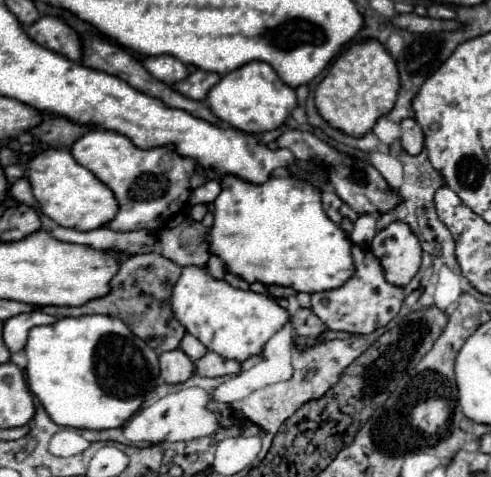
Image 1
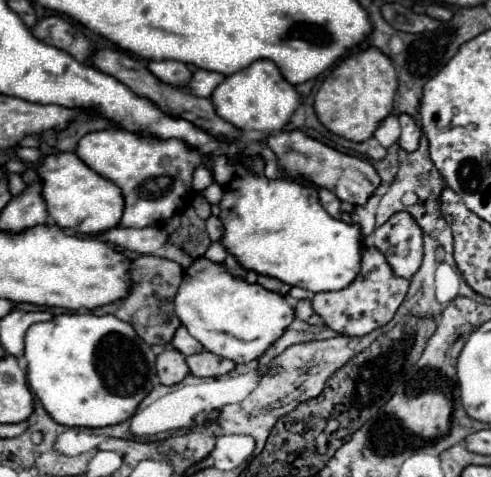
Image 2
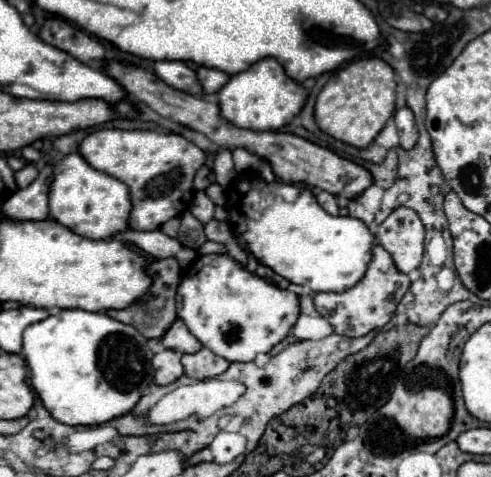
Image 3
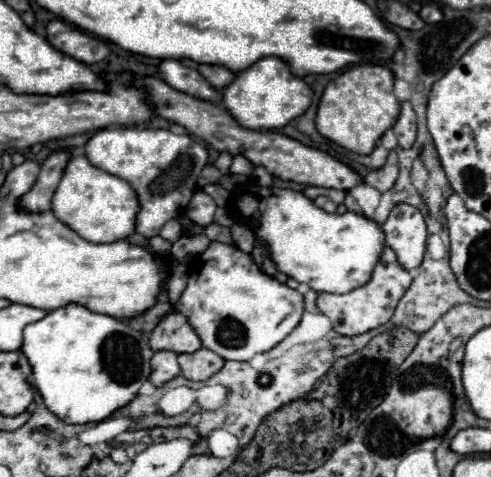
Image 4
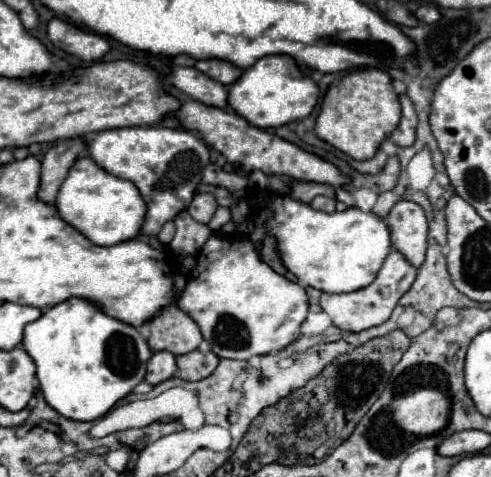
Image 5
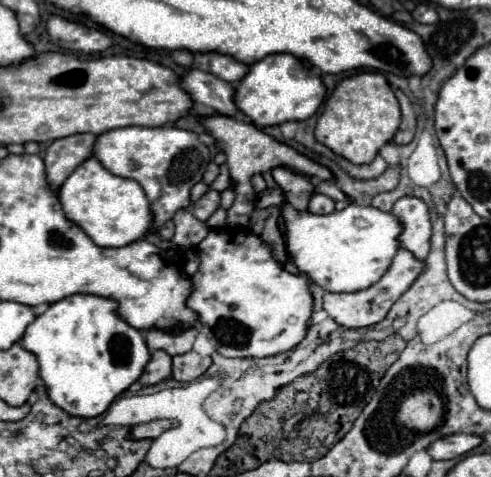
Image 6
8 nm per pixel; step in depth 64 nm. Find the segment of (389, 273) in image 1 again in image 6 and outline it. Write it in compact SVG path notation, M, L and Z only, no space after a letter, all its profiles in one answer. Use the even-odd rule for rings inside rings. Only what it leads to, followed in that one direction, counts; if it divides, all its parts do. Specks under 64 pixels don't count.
M404 196L396 200L392 212L400 218L404 232L400 236L400 242L404 248L408 248L418 260L424 260L430 252L430 234L432 234L432 222L430 212L424 200L416 196Z

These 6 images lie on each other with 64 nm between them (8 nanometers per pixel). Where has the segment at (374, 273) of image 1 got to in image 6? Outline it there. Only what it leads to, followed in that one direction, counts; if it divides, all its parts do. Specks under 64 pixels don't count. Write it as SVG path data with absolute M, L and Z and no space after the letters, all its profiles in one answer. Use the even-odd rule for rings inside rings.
M400 248L396 258L392 260L392 266L382 276L380 282L376 282L374 286L370 286L366 290L352 292L352 294L326 292L324 294L324 310L328 312L330 318L334 318L340 326L346 326L346 328L366 328L366 326L378 324L388 314L392 304L414 284L414 280L420 276L422 270L424 270L424 262L416 260L416 256L412 256L412 252L408 252L406 248Z

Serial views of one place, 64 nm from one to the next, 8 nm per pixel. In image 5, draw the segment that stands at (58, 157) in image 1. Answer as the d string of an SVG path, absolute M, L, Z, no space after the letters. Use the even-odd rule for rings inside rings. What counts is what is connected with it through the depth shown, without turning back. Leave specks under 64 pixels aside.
M90 156L78 158L70 168L58 192L56 206L60 216L96 246L112 246L136 238L146 216L146 202L136 184L102 170Z

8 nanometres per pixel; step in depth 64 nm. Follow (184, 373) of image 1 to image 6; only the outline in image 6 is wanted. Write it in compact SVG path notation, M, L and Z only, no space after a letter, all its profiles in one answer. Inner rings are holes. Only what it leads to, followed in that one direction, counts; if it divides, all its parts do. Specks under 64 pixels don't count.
M156 350L156 352L152 352L152 358L146 364L138 382L142 386L152 386L152 384L158 384L158 382L170 378L170 374L172 374L172 358L166 352Z

